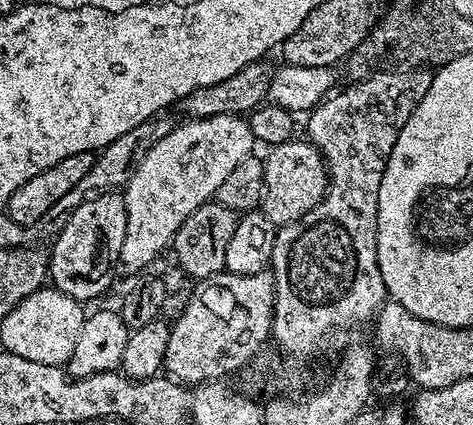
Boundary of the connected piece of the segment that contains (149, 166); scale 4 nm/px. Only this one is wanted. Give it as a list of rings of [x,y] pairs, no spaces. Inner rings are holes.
[[[212,115],[206,119],[193,119],[189,117],[184,121],[181,121],[181,123],[178,122],[171,129],[171,131],[167,133],[167,135],[160,141],[158,141],[158,143],[150,149],[147,155],[143,157],[142,163],[138,165],[136,169],[134,169],[133,176],[130,177],[127,186],[124,188],[123,194],[125,196],[126,203],[127,229],[126,237],[123,240],[122,251],[120,254],[120,266],[125,266],[129,271],[141,271],[145,266],[148,265],[148,263],[155,262],[156,259],[160,257],[161,250],[163,250],[164,247],[166,250],[166,248],[172,244],[173,238],[176,235],[176,231],[181,225],[183,225],[183,221],[185,221],[187,217],[191,216],[191,213],[199,209],[200,206],[210,202],[210,200],[216,196],[220,185],[222,185],[223,181],[225,181],[226,178],[230,176],[231,171],[235,168],[235,165],[237,165],[239,161],[243,161],[243,159],[248,155],[254,154],[255,148],[253,148],[253,146],[255,146],[253,131],[249,128],[248,122],[246,122],[246,120],[240,115]]]

